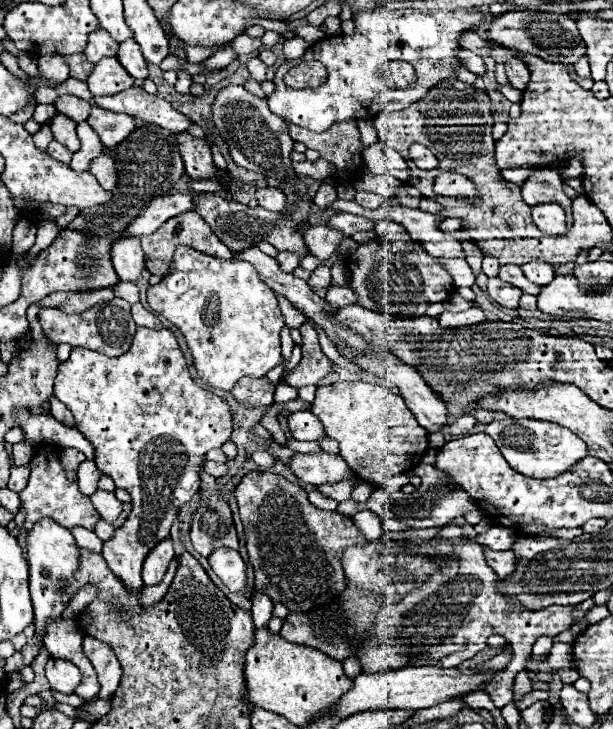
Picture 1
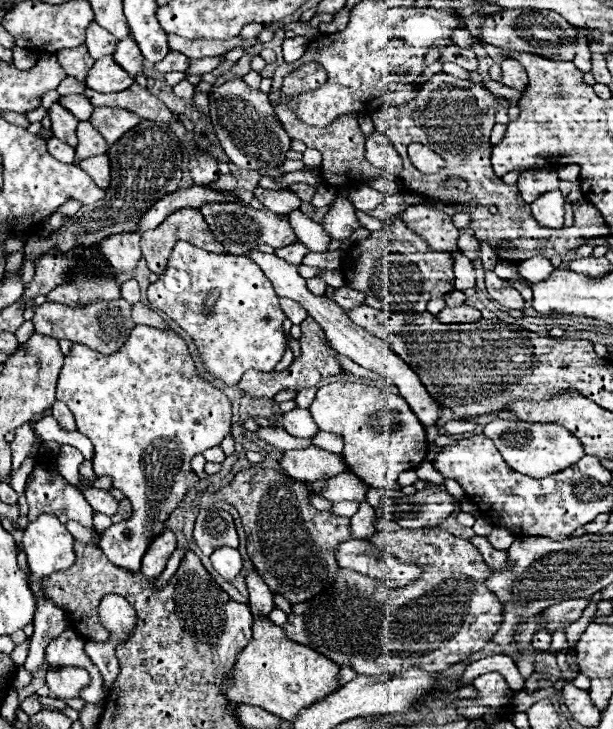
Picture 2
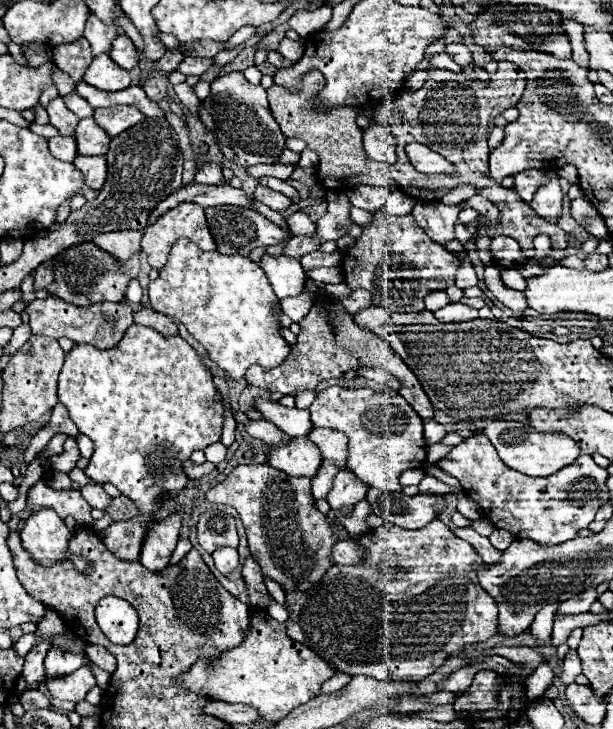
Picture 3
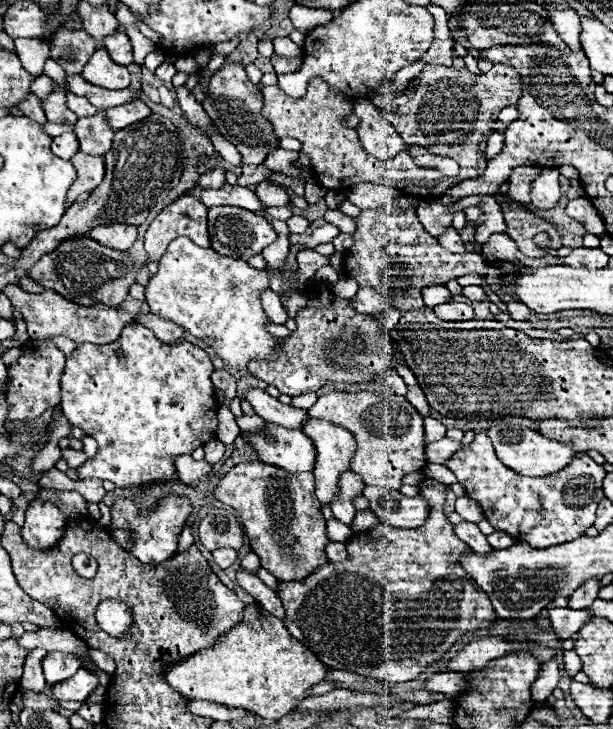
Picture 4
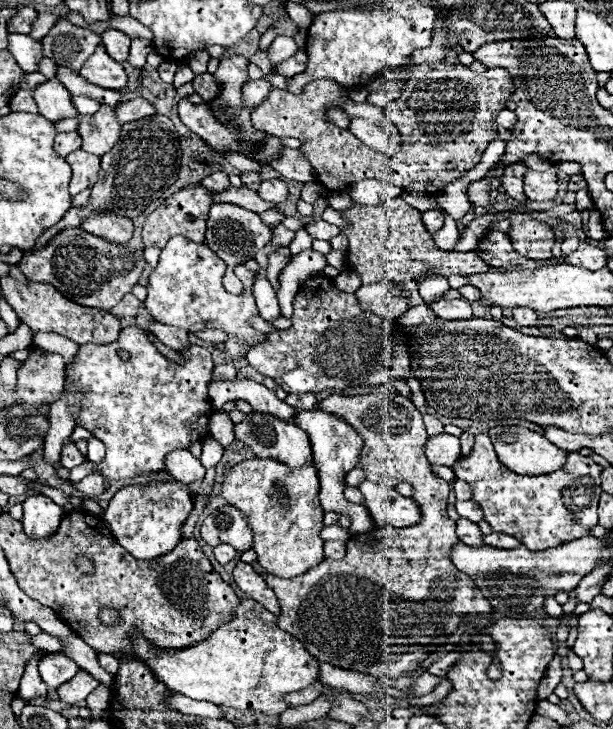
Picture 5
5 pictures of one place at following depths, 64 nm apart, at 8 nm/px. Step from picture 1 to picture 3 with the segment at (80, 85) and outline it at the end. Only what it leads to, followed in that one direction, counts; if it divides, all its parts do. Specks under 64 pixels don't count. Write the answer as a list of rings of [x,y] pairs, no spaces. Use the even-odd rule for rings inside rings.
[[[58,70],[58,72],[54,74],[54,80],[56,80],[56,88],[58,88],[60,96],[66,96],[66,94],[76,92],[76,82],[72,82],[72,78],[70,78],[68,74],[64,74],[64,72]]]

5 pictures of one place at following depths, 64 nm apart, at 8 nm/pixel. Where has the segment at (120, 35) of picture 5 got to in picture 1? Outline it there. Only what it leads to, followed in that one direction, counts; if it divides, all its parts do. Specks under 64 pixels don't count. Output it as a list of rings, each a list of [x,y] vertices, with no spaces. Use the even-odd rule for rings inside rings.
[[[126,40],[124,44],[120,44],[120,50],[118,50],[116,58],[120,60],[120,64],[128,70],[128,74],[132,78],[138,78],[138,80],[146,80],[148,78],[146,60],[144,60],[136,40]]]

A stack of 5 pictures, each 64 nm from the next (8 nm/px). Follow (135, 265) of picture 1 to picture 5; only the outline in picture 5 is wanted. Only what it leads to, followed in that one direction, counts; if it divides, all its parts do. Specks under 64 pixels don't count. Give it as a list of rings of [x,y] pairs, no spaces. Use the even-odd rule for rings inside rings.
[[[100,212],[84,224],[90,224],[83,225],[84,230],[104,240],[112,240],[114,244],[128,244],[134,232],[132,220],[120,218],[114,212]]]

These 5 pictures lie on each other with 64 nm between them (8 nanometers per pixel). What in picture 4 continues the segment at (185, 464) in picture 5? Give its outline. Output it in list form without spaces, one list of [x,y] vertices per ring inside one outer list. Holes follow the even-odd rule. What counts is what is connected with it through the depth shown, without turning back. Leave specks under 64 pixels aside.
[[[184,454],[180,458],[176,458],[176,472],[180,476],[182,484],[192,484],[196,480],[200,480],[202,476],[212,472],[212,466],[208,462],[198,462],[194,460],[190,454]]]

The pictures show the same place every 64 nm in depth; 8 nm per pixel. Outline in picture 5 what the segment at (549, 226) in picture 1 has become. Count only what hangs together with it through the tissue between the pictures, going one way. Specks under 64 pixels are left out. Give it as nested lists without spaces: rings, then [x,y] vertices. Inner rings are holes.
[[[552,166],[546,172],[528,170],[524,178],[524,190],[530,200],[536,202],[550,202],[558,194],[558,182],[556,182],[556,168]]]

